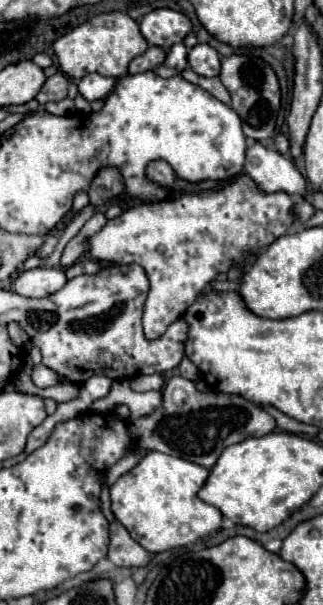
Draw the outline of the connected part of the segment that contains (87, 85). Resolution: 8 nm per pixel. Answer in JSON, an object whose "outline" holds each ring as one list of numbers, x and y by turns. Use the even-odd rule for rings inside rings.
{"outline":[[87,74,79,80,79,92,85,100,93,102,93,100,101,100,105,98,113,86,115,86,115,78,107,78,107,76,101,76,101,74]]}

